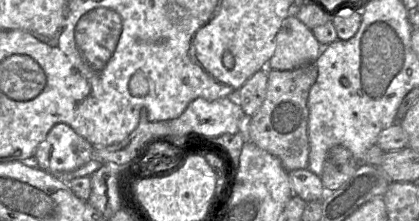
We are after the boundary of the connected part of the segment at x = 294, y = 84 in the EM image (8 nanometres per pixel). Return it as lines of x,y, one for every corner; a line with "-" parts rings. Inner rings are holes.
315,63
288,71
268,70
265,99
257,112
245,121
247,141
276,156
288,172
308,168
308,97
317,77

